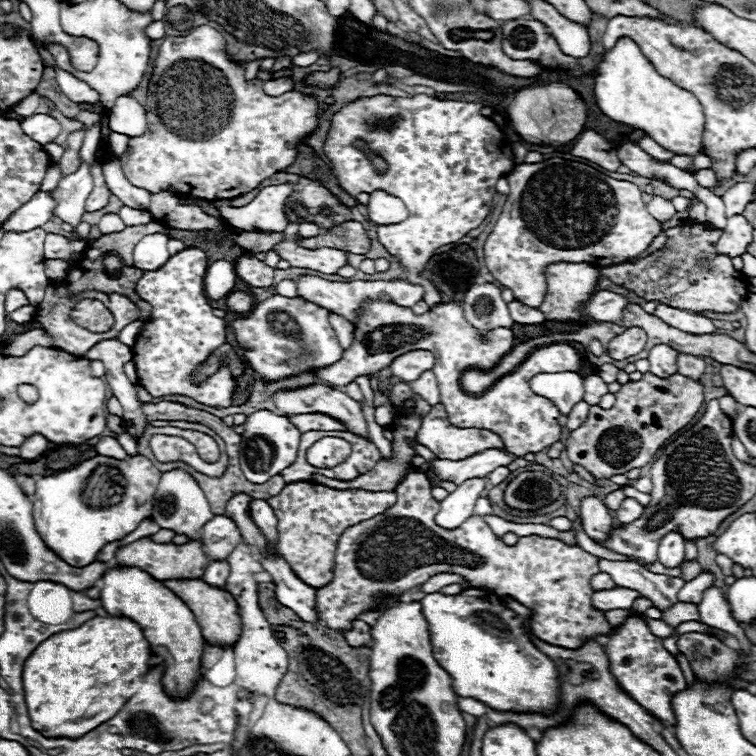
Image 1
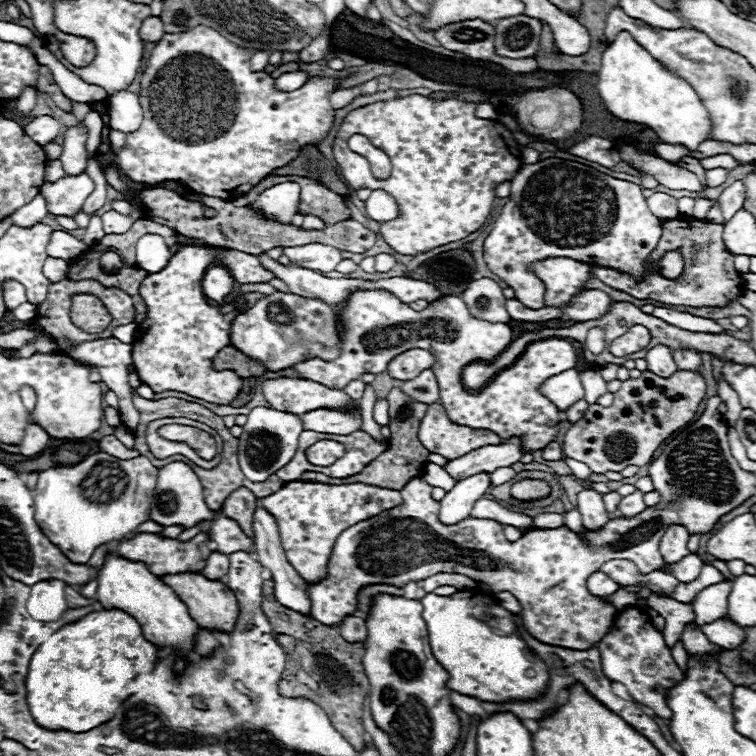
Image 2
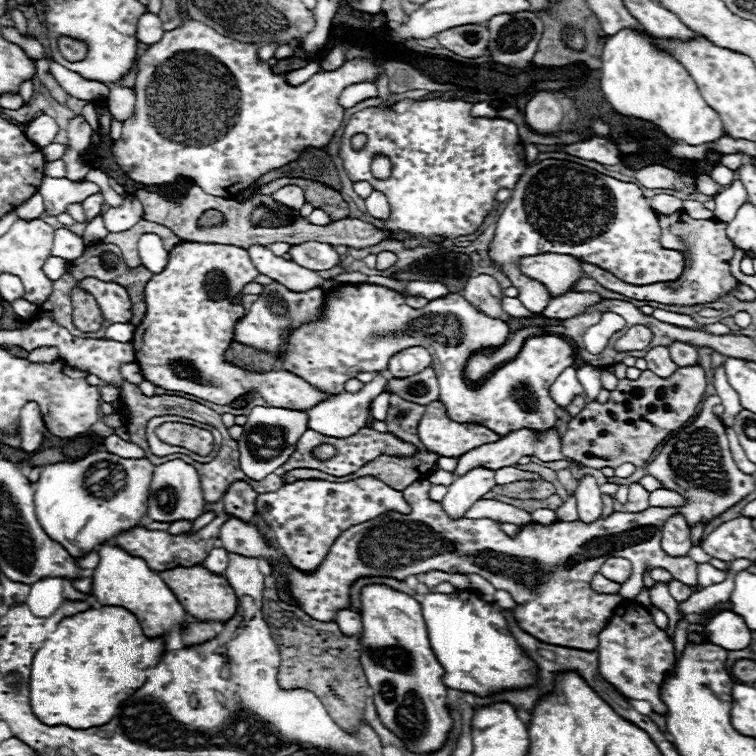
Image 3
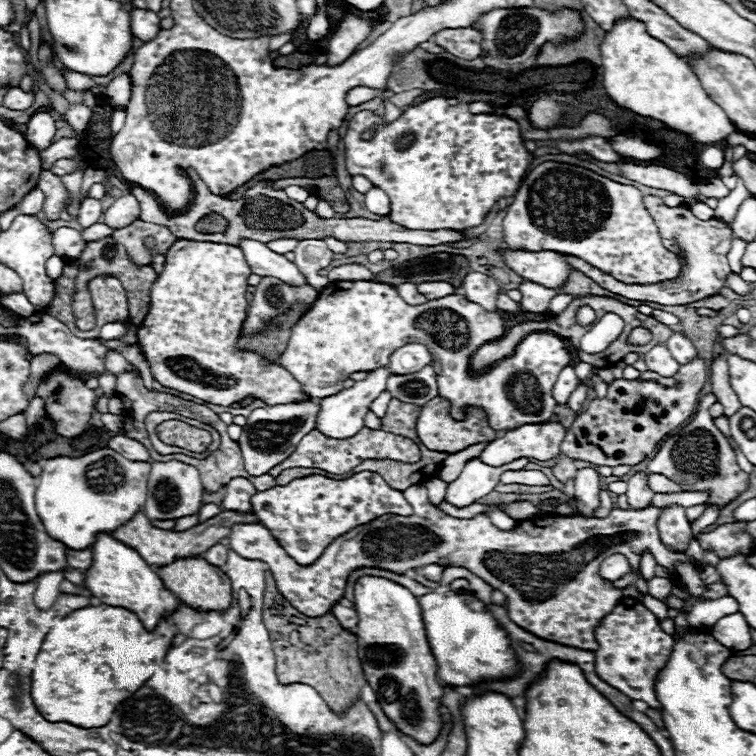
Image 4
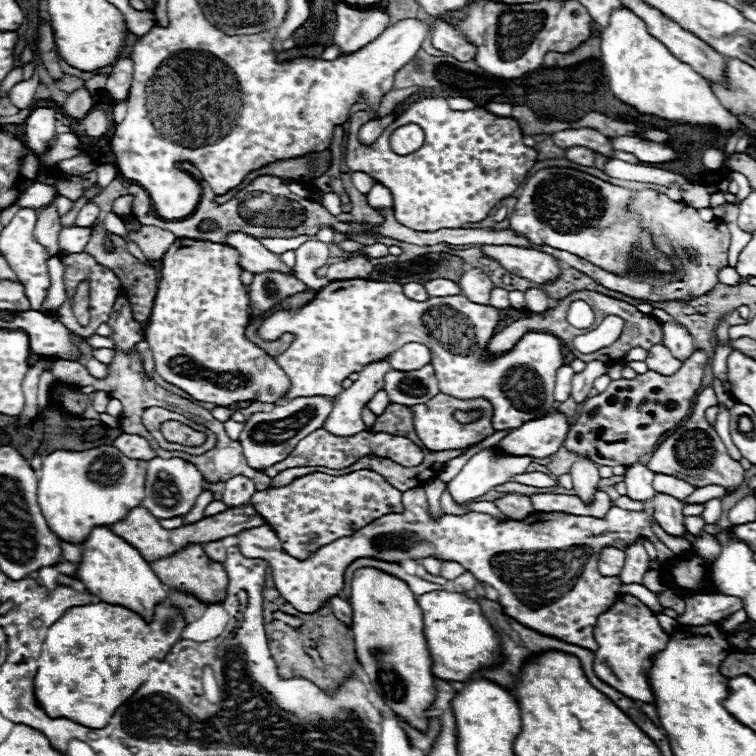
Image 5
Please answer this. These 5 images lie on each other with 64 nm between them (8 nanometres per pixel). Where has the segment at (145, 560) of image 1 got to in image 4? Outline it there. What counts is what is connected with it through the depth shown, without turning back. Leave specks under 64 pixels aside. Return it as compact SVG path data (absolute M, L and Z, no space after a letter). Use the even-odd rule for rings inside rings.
M224 510L224 512L220 512L218 516L210 518L208 522L198 524L198 526L194 526L194 528L190 528L190 530L172 532L172 530L154 528L154 526L150 524L150 520L144 516L144 512L138 512L128 524L120 526L118 530L114 530L112 536L114 536L116 540L120 540L122 544L130 546L132 550L136 550L140 556L144 556L144 560L146 560L150 566L164 566L164 564L176 562L178 558L196 558L196 556L202 556L210 546L214 546L214 544L216 544L218 540L222 540L224 536L228 536L230 526L232 526L234 522L246 522L246 524L252 522L252 524L254 524L254 522L258 522L258 518L254 516L254 512L248 514L248 516L240 516L240 514L236 514L236 512L232 512L232 510Z

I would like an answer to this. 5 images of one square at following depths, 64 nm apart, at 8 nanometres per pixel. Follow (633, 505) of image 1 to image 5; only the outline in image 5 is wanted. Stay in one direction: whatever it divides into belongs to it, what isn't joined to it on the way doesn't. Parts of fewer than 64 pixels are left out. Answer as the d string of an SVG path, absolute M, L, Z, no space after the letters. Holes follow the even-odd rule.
M630 464L626 468L626 474L624 474L624 482L628 486L628 496L632 500L640 500L640 502L646 502L650 498L654 498L654 488L652 488L652 472L642 466L642 464Z

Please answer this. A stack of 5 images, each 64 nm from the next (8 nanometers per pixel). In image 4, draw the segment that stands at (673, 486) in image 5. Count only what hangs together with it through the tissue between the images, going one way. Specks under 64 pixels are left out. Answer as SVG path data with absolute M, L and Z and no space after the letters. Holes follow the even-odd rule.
M660 474L648 476L648 488L652 488L652 492L680 492L680 486L676 482L672 482Z

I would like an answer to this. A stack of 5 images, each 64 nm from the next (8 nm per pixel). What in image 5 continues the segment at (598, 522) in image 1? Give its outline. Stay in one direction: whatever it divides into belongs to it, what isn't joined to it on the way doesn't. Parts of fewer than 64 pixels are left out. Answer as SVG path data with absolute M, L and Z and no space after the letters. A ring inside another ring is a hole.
M580 456L578 462L572 464L572 470L570 470L570 476L574 480L574 492L576 496L584 502L584 504L592 504L594 500L594 494L598 490L598 482L600 482L600 476L598 476L598 466Z

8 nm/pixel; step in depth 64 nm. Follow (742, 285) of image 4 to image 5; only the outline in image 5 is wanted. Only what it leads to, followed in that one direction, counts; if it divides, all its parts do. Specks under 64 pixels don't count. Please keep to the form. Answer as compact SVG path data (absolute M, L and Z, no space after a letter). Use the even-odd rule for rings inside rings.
M728 266L728 268L724 268L724 272L720 272L720 282L728 284L728 286L740 286L742 278L740 278L740 274L734 268Z

